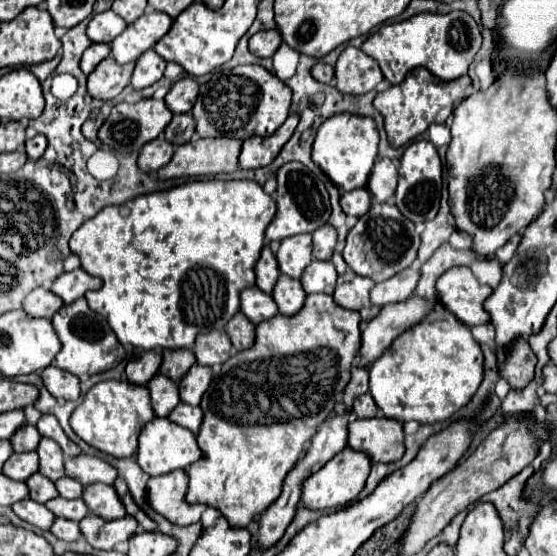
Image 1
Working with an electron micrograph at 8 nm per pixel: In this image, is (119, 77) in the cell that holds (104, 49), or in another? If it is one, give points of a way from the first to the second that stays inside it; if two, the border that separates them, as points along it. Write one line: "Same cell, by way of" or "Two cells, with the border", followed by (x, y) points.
Two cells, with the border (87, 75), (93, 72), (93, 70), (97, 67), (97, 64), (99, 64), (99, 62), (102, 62), (105, 58), (107, 58), (107, 56), (110, 55)

